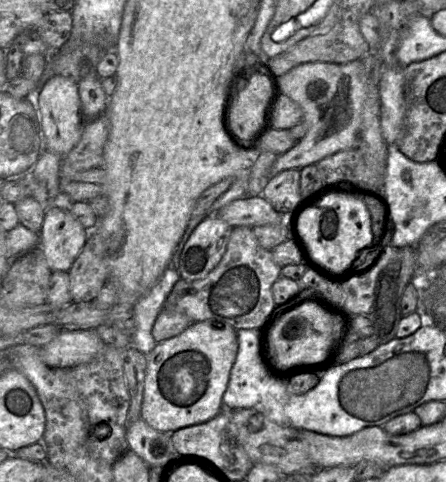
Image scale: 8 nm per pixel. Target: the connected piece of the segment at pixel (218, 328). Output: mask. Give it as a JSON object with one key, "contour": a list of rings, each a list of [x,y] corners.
{"contour":[[[216,320],[194,322],[181,334],[157,343],[155,348],[146,355],[147,368],[141,419],[155,430],[174,432],[216,417],[222,411],[222,398],[227,389],[238,347],[237,330],[227,323]]]}

